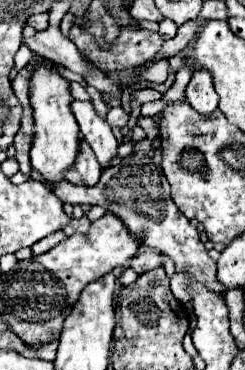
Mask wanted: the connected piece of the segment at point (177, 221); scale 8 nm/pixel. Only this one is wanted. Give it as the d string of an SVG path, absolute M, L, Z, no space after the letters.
M143 138L133 144L133 152L117 166L109 166L103 170L99 184L95 186L75 186L71 182L63 182L53 186L53 192L69 204L89 204L103 206L107 212L119 216L119 220L127 226L127 230L135 236L141 236L141 242L161 254L167 254L175 262L175 276L171 280L171 292L179 302L187 302L189 294L185 290L187 280L183 276L189 270L199 282L203 282L209 290L225 292L223 284L219 284L215 272L215 262L207 256L207 248L199 238L199 230L189 224L189 220L181 214L181 210L173 204L169 194L169 182L161 172L163 148L155 148L153 140Z

